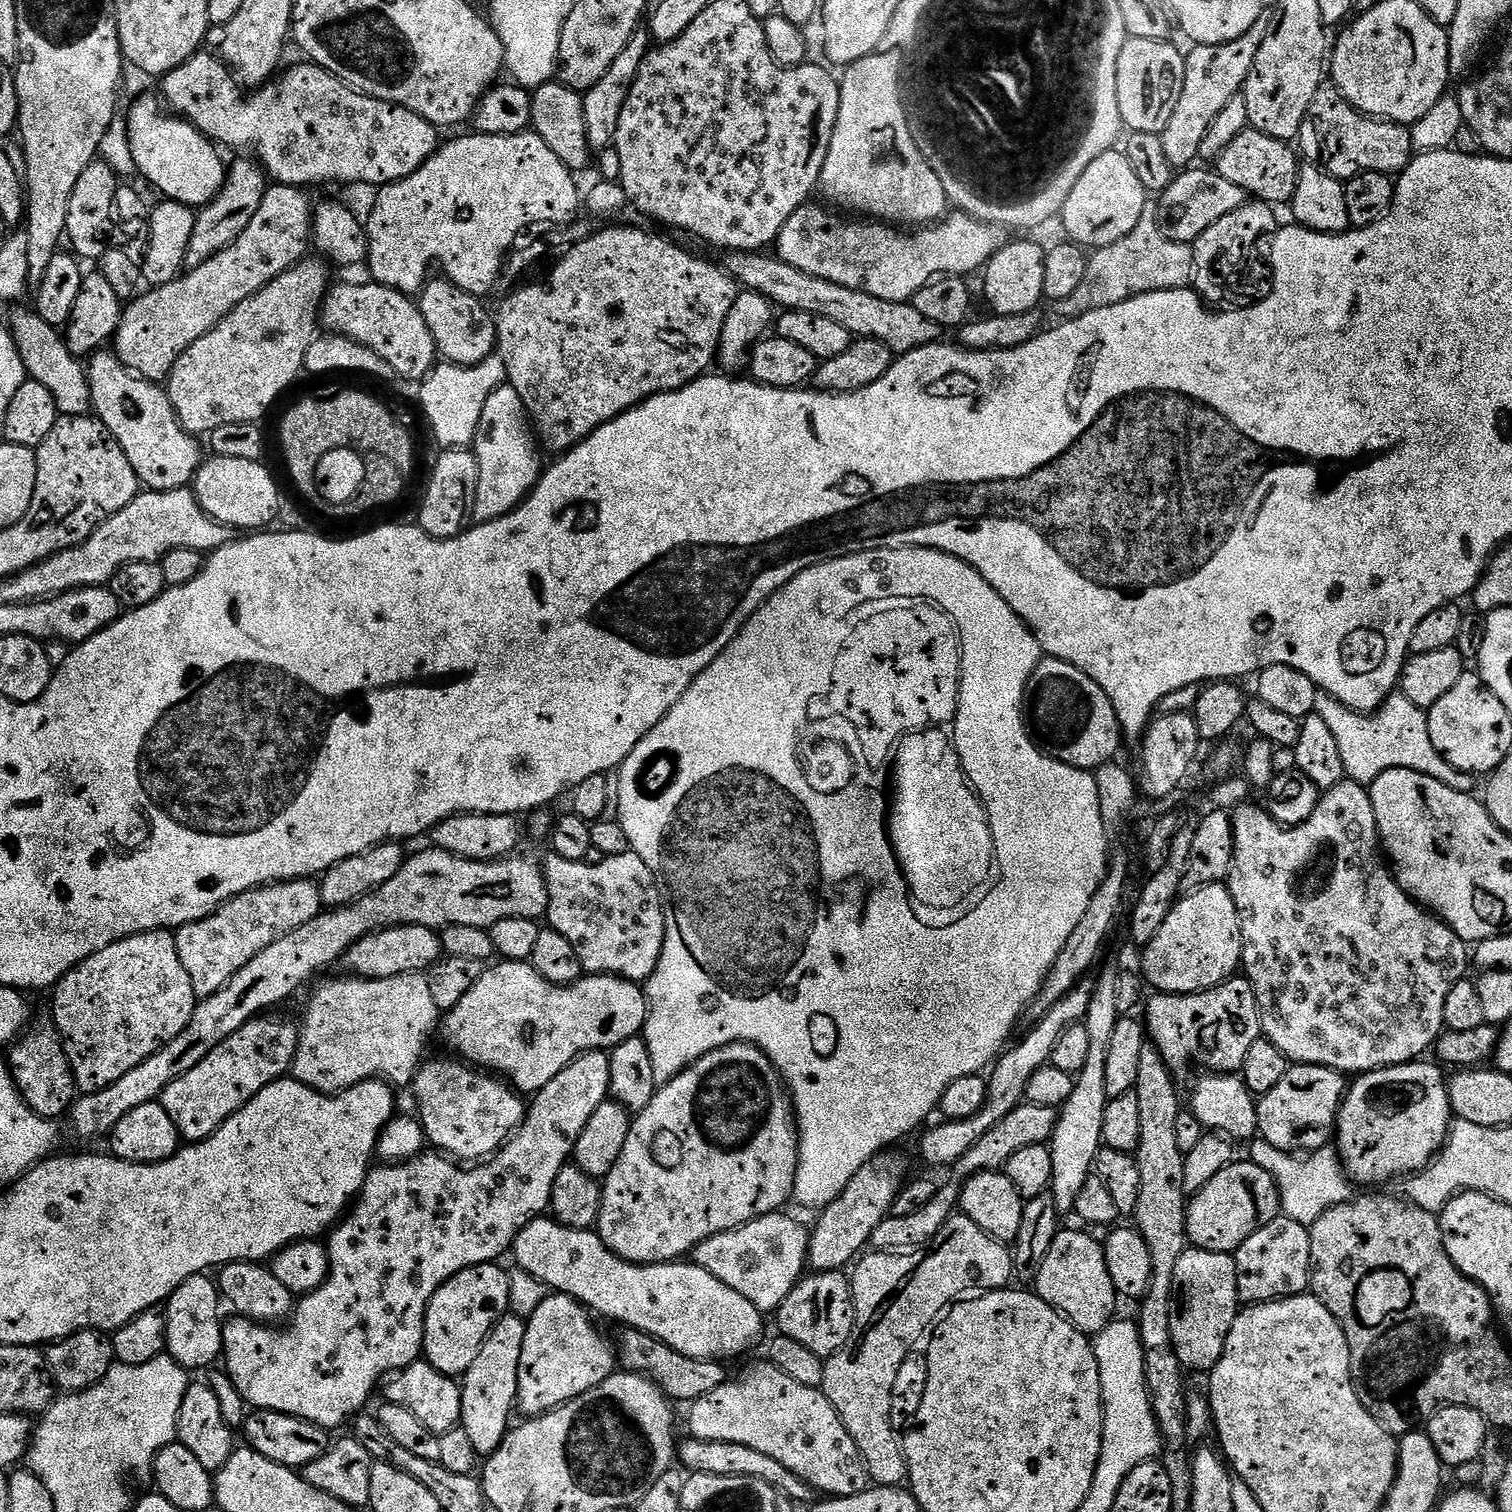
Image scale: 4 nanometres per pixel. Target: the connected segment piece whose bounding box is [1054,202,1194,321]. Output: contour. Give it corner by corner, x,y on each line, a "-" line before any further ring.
1145,203
1142,218
1138,218
1138,226
1134,226
1134,230
1126,234
1126,238
1118,238
1118,242
1095,249
1089,255
1082,286
1078,286
1078,290
1074,290
1070,298
1055,301
1054,308
1061,321
1077,320
1082,314
1126,302
1135,296
1187,288
1193,283
1192,249
1189,245
1174,242
1166,238
1166,234
1162,234
1156,209
1155,203

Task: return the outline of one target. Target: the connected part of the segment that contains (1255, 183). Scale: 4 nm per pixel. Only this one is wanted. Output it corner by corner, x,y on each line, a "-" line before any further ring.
1251,126
1238,134
1238,138
1234,138
1234,142
1230,142
1214,161
1215,171
1222,178
1234,182
1234,186
1242,186
1249,197
1273,206
1291,205
1301,167
1301,157
1289,141
1270,138
1270,134
1262,134

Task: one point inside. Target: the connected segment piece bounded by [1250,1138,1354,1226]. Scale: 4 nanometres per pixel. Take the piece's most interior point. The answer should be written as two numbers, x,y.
1308,1186

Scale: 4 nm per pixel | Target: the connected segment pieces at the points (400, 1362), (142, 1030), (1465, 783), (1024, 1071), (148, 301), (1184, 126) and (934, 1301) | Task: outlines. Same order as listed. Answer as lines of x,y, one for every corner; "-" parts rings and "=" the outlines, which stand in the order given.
604,1050
586,1052
568,1064
566,1070
562,1070
562,1074
555,1076
548,1085
531,1097
532,1104
530,1100
526,1108
524,1123
520,1125
512,1139
487,1162
480,1162
475,1166
461,1166
449,1159
447,1155
428,1150
403,1164
384,1164
376,1169
373,1167
365,1175
364,1185
360,1187
360,1195
351,1205
350,1211
327,1233
326,1247
330,1271
326,1282
322,1286
318,1286
318,1290
307,1292
305,1296
299,1297
295,1301
294,1311
283,1326
258,1324
254,1320
243,1318
232,1318
232,1321
227,1321
224,1324
222,1364
229,1378
234,1382
234,1386
238,1386
244,1403
256,1410
297,1416
303,1420
309,1420
311,1424
335,1430
339,1424
347,1425
353,1417
365,1411
364,1403
371,1398
376,1383
378,1383
378,1388
385,1378
391,1377
401,1368
409,1368
413,1362
421,1359
424,1351
424,1315
428,1309
428,1299
451,1276
458,1274
463,1268
473,1268
479,1264
491,1264
499,1261
501,1259
499,1256
507,1248
509,1251
515,1245
516,1235
532,1220
541,1219
549,1211
554,1190
554,1178
558,1178
558,1170
562,1170
562,1166
569,1163
574,1152
574,1145
578,1142
582,1130
586,1130
586,1122
590,1122
590,1114
594,1114
594,1110
598,1110
598,1106
602,1106
605,1100
609,1099
610,1062
608,1058
609,1053
=
168,930
139,932
115,940
106,946
106,950
98,950
71,968
56,985
51,996
51,1023
56,1025
56,1030
64,1041
77,1089
84,1094
101,1092
114,1086
122,1074
130,1074
134,1066
178,1038
178,1034
186,1030
198,1003
194,986
190,986
190,974
186,974
186,966
182,966
182,958
178,958
175,935
=
1320,694
1316,697
1315,715
1326,721
1327,728
1338,741
1338,754
1342,754
1342,766
1347,779
1371,786
1378,774
1391,768
1405,768
1418,774
1426,774
1430,778
1438,778
1438,782
1450,786
1450,790
1469,794
1477,791
1477,777
1473,773
1450,766
1450,762
1446,762
1446,758
1442,758
1438,750
1434,750
1434,742
1430,742
1427,711
1414,706
1410,698
1393,694
1385,700
1381,708
1365,714
1339,704
1332,696
=
1088,978
1073,986
1050,1011
1039,1017
1040,1021
1020,1041
1017,1039
995,1061
996,1073
988,1080
988,1097
982,1110
978,1110
978,1114
965,1120
940,1122
937,1128
930,1129
921,1138
920,1152
924,1155
926,1163
955,1165
956,1161
962,1158
962,1154
966,1154
966,1150
970,1150
970,1146
974,1146
974,1142
978,1142
978,1138
982,1138
982,1134
986,1134
986,1130
998,1126
998,1122
1002,1122
1002,1118
1006,1118
1006,1114
1010,1114
1010,1110
1014,1110
1020,1105
1026,1097
1026,1086
1030,1086
1030,1078
1034,1078
1034,1074
1043,1064
1051,1061
1054,1046
1058,1046
1058,1038
1062,1038
1064,1029
1070,1027
1071,1024
1079,1024
1083,1021
1086,1010
1092,1001
1093,987
1093,981
=
273,183
271,185
271,187
269,187
268,193
266,195
264,195
264,197
262,198
262,206
258,206
258,214
254,214
254,218
250,218
250,226
246,226
246,230
242,230
242,234
239,236
239,238
237,238
236,241
233,244
231,244
230,246
226,246
226,250
218,250
218,254
214,254
214,258
210,258
206,262
202,262
202,266
198,266
197,268
187,269
187,271
185,271
183,274
177,276
175,280
172,280
168,284
163,284
162,286
158,286
157,288
149,287
147,290
144,290
144,291
148,291
148,292
142,293
141,296
138,297
137,300
134,301
133,304
129,306
129,308
127,305
127,307
125,307
123,309
123,311
121,311
121,313
120,313
120,325
118,326
118,328
116,330
116,335
114,337
114,351
115,351
117,358
119,358
127,368
131,368
132,371
135,372
137,376
139,376
143,379
151,380
153,382
167,381
168,375
172,372
172,368
178,362
178,358
180,357
180,355
182,355
182,353
184,353
184,351
187,350
190,346
194,346
194,342
198,342
198,338
202,338
203,336
205,336
205,334
207,334
209,332
210,329
212,329
214,326
218,326
218,322
222,322
222,318
226,318
226,314
230,314
230,310
234,310
234,306
238,306
242,302
246,302
246,298
250,298
254,294
258,294
274,278
278,278
283,272
285,272
286,270
290,270
292,267
294,267
295,264
299,264
301,260
305,259
305,257
307,257
309,255
308,244
309,244
309,248
310,248
310,241
312,240
312,214
314,211
314,200
311,200
311,198
308,197
307,194
304,192
307,192
307,191
305,191
305,189
303,187
300,187
300,186
297,186
294,184
=
1261,14
1258,22
1242,34
1242,38
1234,38
1234,42
1222,42
1218,46
1198,44
1187,49
1184,57
1184,81
1182,95
1174,105
1174,114
1170,114
1170,122
1166,122
1166,130
1158,135
1162,138
1162,146
1166,158
1170,158
1173,169
1184,170
1200,160
1202,141
1214,118
1230,102
1230,98
1241,95
1246,78
1252,69
1254,58
1258,58
1258,46
1270,31
1270,20
=
953,1214
946,1222
946,1226
942,1226
942,1230
934,1234
934,1238
925,1248
917,1248
910,1252
872,1250
855,1261
850,1279
856,1325
853,1326
847,1342
833,1356
825,1359
822,1391
824,1397
834,1406
834,1410
838,1410
842,1426
850,1430
850,1438
854,1438
854,1446
858,1446
860,1457
863,1458
868,1471
869,1481
873,1485
894,1488
903,1485
908,1478
904,1445
901,1437
899,1435
896,1437
896,1428
892,1425
892,1395
896,1392
900,1371
903,1370
912,1347
919,1342
920,1335
924,1331
927,1333
941,1319
945,1309
953,1302
959,1301
965,1294
973,1290
1007,1289
1008,1279
1011,1281
1013,1276
1011,1251
999,1240
987,1236
981,1228
974,1226
974,1222
970,1222
970,1218
963,1214

